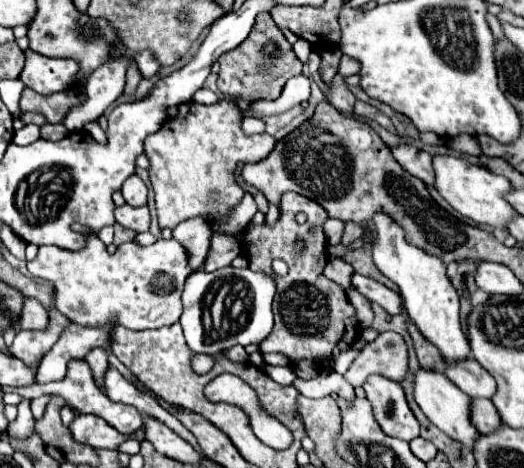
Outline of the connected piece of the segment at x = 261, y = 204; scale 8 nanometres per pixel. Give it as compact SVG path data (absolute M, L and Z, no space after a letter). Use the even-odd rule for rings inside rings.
M241 165L237 167L237 181L239 181L239 185L245 189L245 191L249 191L253 197L255 197L255 201L257 201L257 207L259 207L259 211L261 213L267 213L267 209L269 209L269 205L267 205L267 199L263 197L263 193L261 191L257 191L257 189L253 189L253 187L247 187L245 183L243 183L243 179L241 179Z

